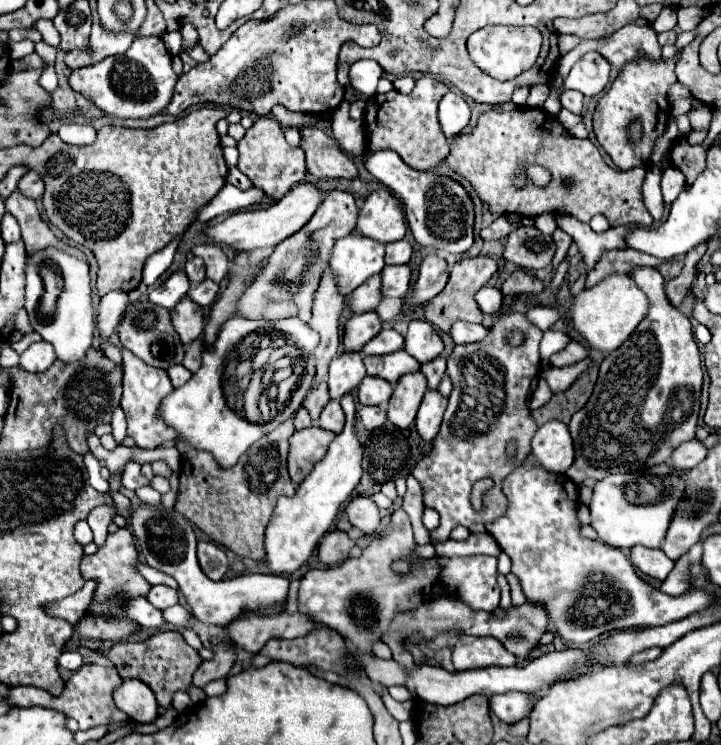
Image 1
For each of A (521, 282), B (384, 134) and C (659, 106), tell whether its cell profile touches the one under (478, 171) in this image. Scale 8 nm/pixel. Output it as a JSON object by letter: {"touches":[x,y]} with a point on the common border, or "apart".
{"A":"apart","B":{"touches":[449,150]},"C":{"touches":[632,167]}}

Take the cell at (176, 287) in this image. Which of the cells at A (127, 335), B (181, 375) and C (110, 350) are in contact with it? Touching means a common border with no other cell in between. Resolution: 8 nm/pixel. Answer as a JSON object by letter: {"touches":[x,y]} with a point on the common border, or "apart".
{"A":{"touches":[157,304]},"B":"apart","C":"apart"}

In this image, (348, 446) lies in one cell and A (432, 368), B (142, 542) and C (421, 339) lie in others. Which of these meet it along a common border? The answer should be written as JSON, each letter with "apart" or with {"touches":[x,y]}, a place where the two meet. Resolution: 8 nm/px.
{"A":"apart","B":{"touches":[279,574]},"C":"apart"}

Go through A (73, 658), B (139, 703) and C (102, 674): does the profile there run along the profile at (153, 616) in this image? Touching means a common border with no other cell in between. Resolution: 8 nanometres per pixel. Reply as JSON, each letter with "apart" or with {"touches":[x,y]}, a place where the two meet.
{"A":"apart","B":"apart","C":"apart"}

